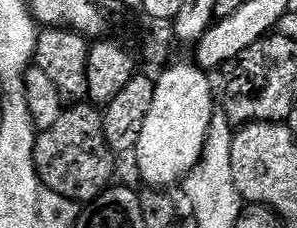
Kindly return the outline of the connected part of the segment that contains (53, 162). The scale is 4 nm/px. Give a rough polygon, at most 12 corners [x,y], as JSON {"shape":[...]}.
{"shape":[[75,103],[34,138],[43,185],[90,203],[112,184],[103,115]]}

